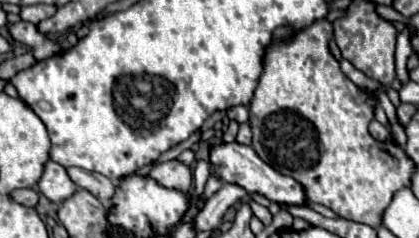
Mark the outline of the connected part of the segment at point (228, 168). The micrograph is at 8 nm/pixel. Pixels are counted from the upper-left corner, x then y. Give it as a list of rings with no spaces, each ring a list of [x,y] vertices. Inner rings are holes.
[[[229,143],[229,145],[219,145],[215,149],[211,149],[211,163],[215,167],[215,173],[227,181],[227,183],[237,183],[241,187],[245,187],[249,193],[261,193],[265,195],[269,201],[277,201],[277,203],[285,203],[285,205],[295,205],[295,207],[303,207],[307,205],[307,193],[305,187],[295,181],[293,177],[281,175],[279,171],[275,171],[273,167],[269,167],[265,161],[259,159],[259,155],[247,147],[247,145],[239,145],[239,143]]]

